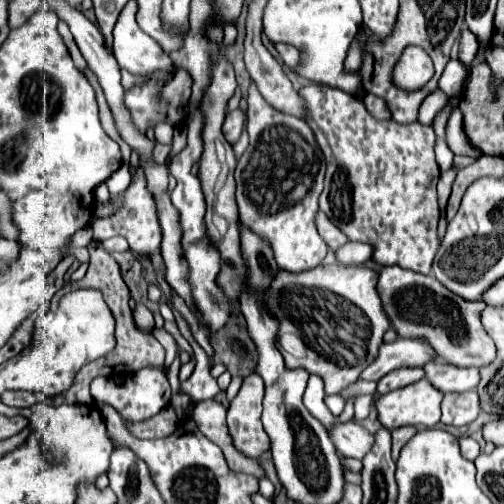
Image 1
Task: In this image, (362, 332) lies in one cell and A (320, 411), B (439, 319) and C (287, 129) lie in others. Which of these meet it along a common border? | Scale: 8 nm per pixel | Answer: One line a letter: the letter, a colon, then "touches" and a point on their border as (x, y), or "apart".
A: touches (321, 380)
B: touches (380, 300)
C: touches (299, 272)

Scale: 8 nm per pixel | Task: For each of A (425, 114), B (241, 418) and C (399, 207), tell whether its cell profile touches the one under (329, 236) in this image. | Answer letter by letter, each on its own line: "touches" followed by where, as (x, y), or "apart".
A: apart
B: apart
C: touches (333, 223)

